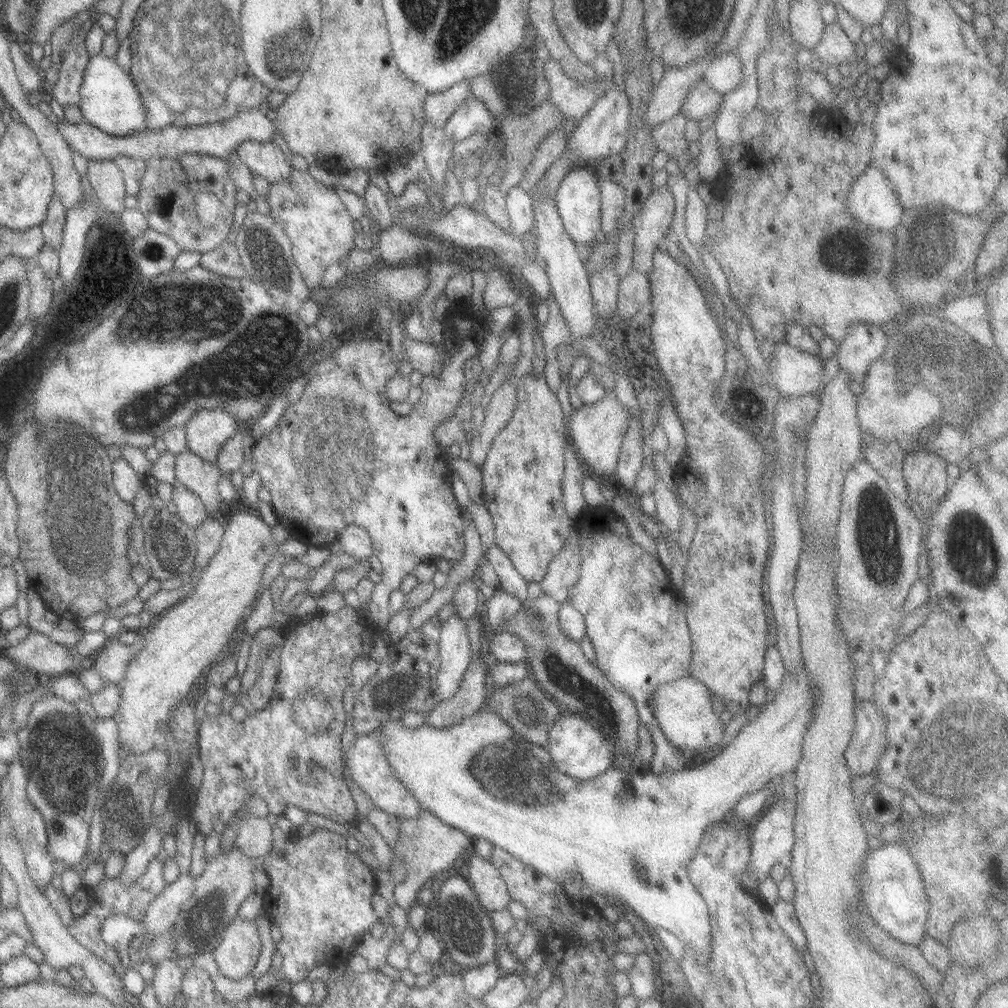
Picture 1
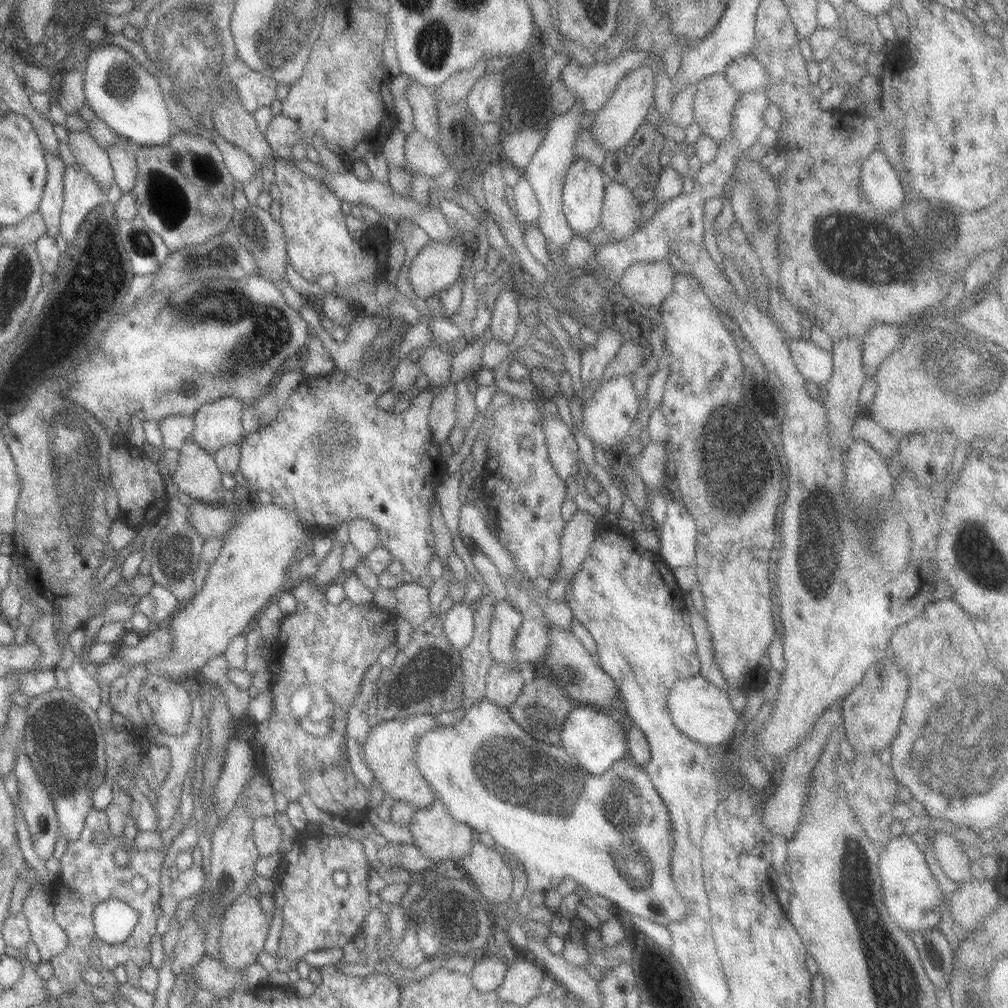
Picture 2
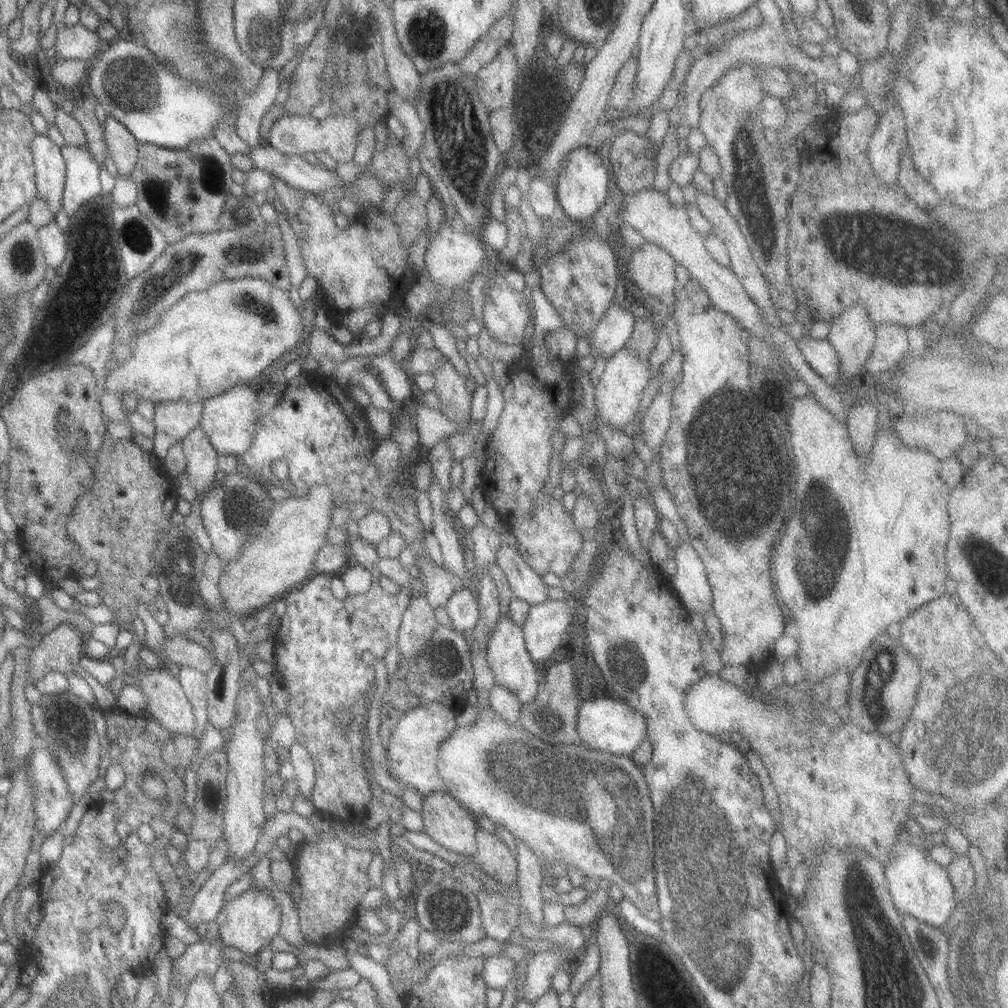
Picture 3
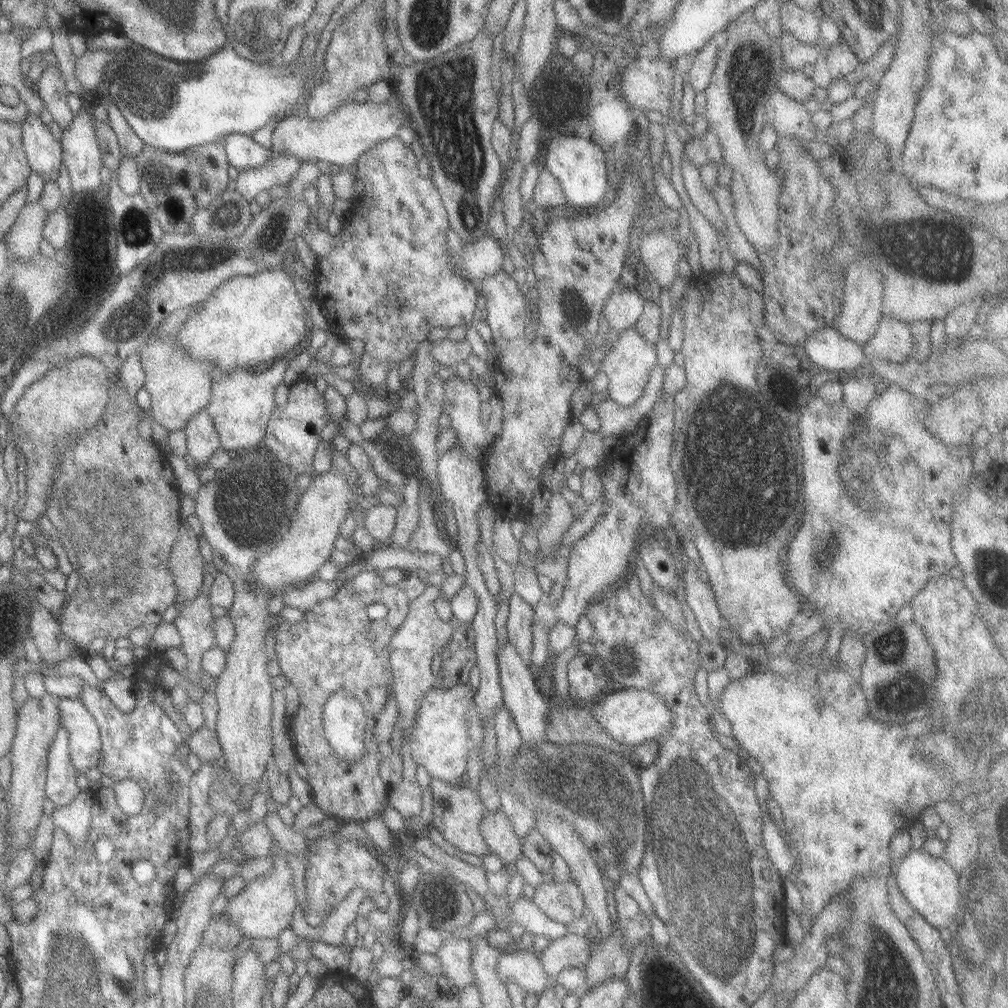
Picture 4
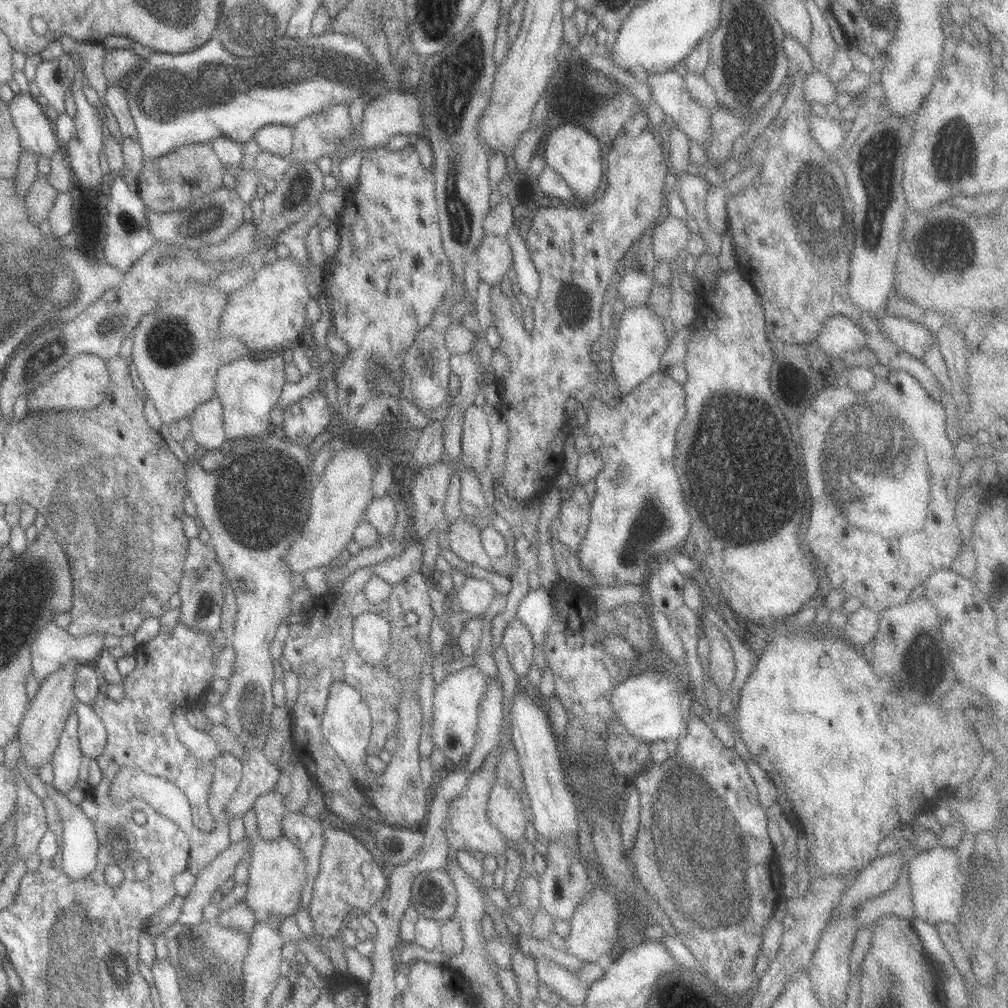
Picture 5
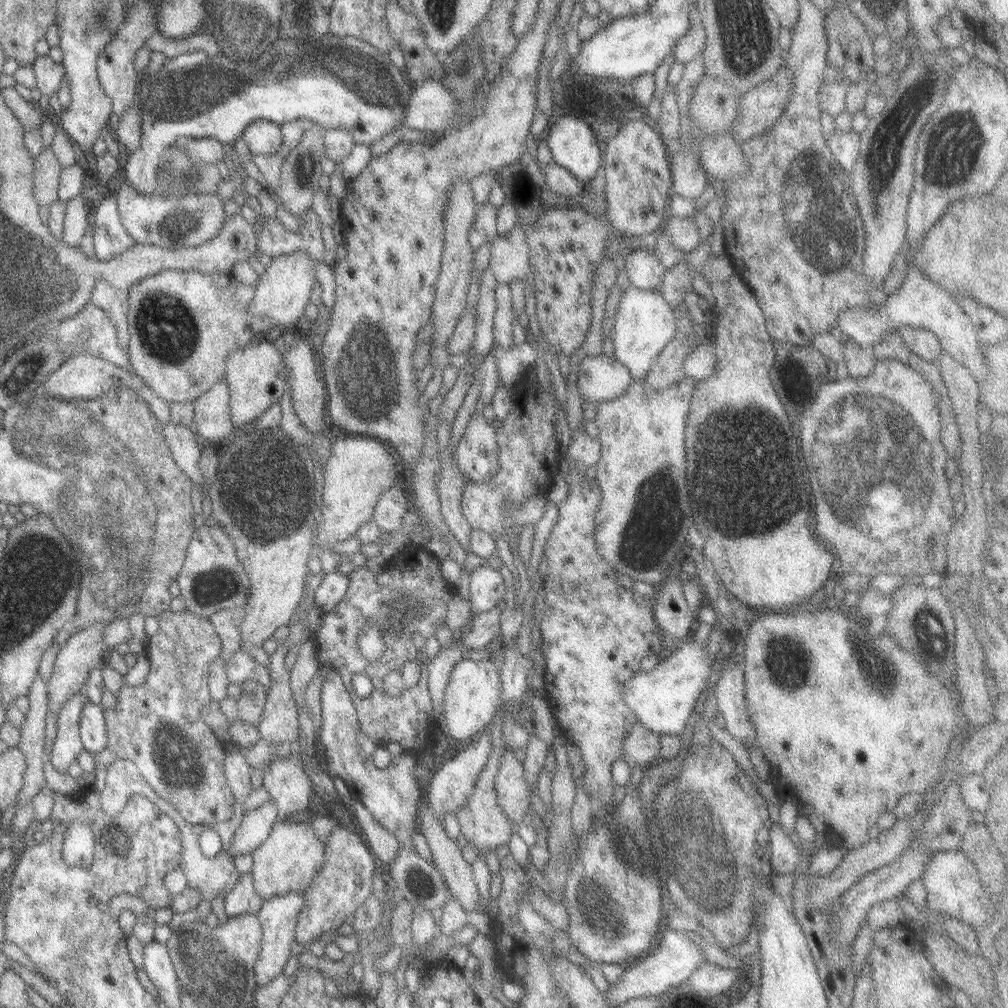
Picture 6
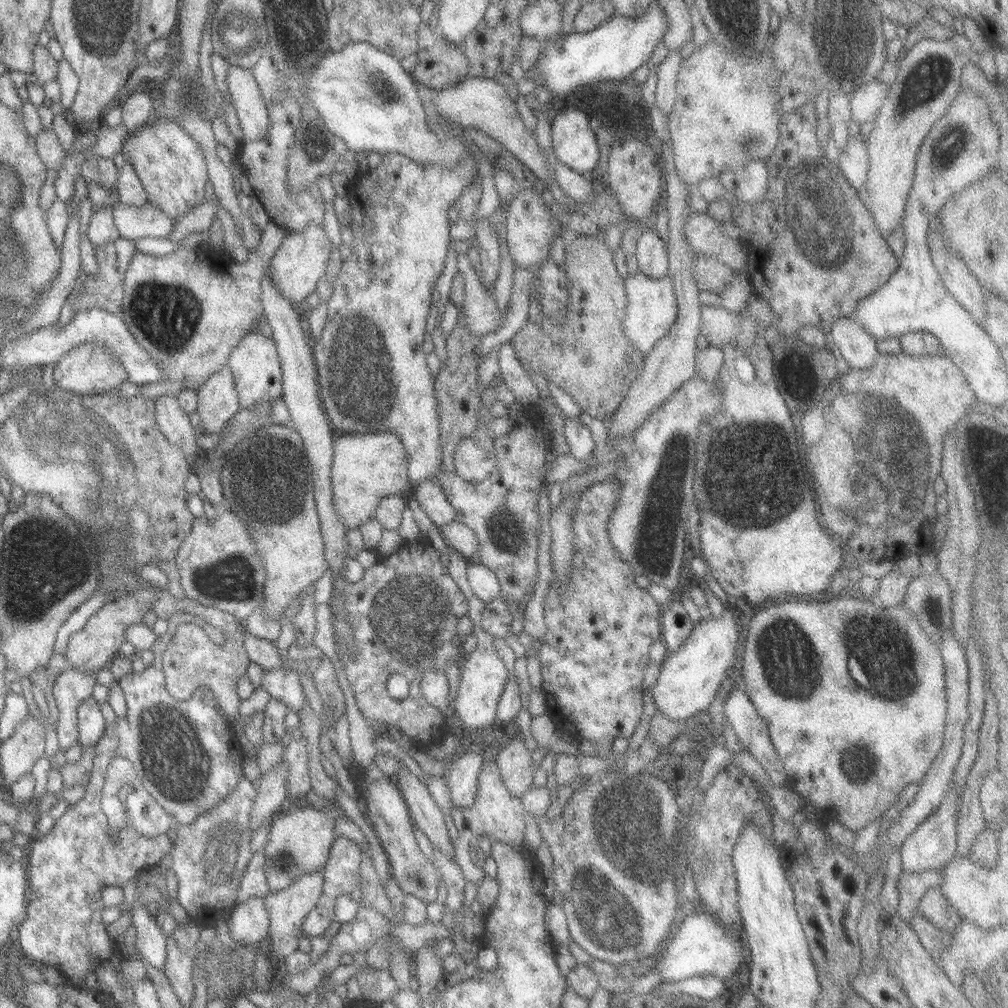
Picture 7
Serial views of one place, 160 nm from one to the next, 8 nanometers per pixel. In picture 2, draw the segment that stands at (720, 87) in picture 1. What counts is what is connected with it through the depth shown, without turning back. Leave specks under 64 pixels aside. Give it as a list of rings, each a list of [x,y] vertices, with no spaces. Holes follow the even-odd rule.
[[[748,54],[733,60],[724,70],[729,87],[741,95],[753,90],[769,89],[768,76],[763,65]]]

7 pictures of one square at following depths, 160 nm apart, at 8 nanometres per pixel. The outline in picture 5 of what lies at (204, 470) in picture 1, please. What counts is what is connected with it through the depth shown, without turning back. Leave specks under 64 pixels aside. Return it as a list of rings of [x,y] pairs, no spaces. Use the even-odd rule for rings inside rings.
[[[213,396],[196,406],[188,416],[190,422],[189,435],[197,444],[198,453],[215,450],[221,446],[225,438],[221,415],[220,402]]]

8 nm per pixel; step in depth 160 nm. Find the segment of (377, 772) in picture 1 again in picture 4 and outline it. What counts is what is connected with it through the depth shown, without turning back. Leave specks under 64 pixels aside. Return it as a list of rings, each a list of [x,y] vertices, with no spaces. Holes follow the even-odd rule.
[[[469,683],[451,688],[432,688],[419,701],[417,712],[408,728],[407,746],[410,759],[422,768],[429,778],[445,784],[457,785],[464,781],[465,762],[471,742],[467,738],[465,713],[472,703]]]

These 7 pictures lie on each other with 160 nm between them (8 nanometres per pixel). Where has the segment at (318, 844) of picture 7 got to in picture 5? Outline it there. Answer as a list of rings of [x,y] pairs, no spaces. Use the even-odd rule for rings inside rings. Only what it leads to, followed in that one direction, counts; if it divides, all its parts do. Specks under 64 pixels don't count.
[[[249,832],[247,837],[253,847],[248,859],[244,903],[253,914],[256,923],[276,918],[280,924],[284,918],[293,915],[300,904],[300,892],[305,876],[303,857],[298,847],[282,836],[275,840],[263,840],[255,832]]]

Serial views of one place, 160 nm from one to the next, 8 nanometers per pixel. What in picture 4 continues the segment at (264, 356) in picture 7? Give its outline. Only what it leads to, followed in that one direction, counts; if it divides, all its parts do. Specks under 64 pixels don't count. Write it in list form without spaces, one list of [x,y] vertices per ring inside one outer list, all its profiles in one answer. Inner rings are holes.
[[[278,358],[260,374],[253,374],[251,370],[247,371],[243,366],[239,366],[227,374],[214,375],[210,384],[210,399],[204,409],[211,418],[223,450],[249,450],[259,445],[264,438],[269,415],[276,406],[272,392],[282,382],[287,368],[286,358]]]

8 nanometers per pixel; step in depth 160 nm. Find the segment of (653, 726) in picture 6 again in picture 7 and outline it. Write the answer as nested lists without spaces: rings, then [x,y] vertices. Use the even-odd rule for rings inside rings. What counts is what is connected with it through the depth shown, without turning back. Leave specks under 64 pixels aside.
[[[724,607],[721,617],[702,618],[692,625],[679,650],[666,653],[659,665],[655,685],[648,690],[656,712],[674,722],[688,722],[695,713],[701,712],[714,697],[727,668],[736,660],[742,639],[740,630],[735,626],[735,618],[727,607]]]

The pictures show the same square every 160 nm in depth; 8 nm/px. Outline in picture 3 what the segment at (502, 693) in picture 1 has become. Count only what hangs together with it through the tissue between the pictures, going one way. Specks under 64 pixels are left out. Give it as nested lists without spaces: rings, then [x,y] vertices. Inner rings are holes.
[[[567,660],[551,661],[541,666],[534,699],[520,707],[515,724],[544,743],[579,744],[575,723],[577,707],[581,701],[577,691],[577,678],[570,663]]]

